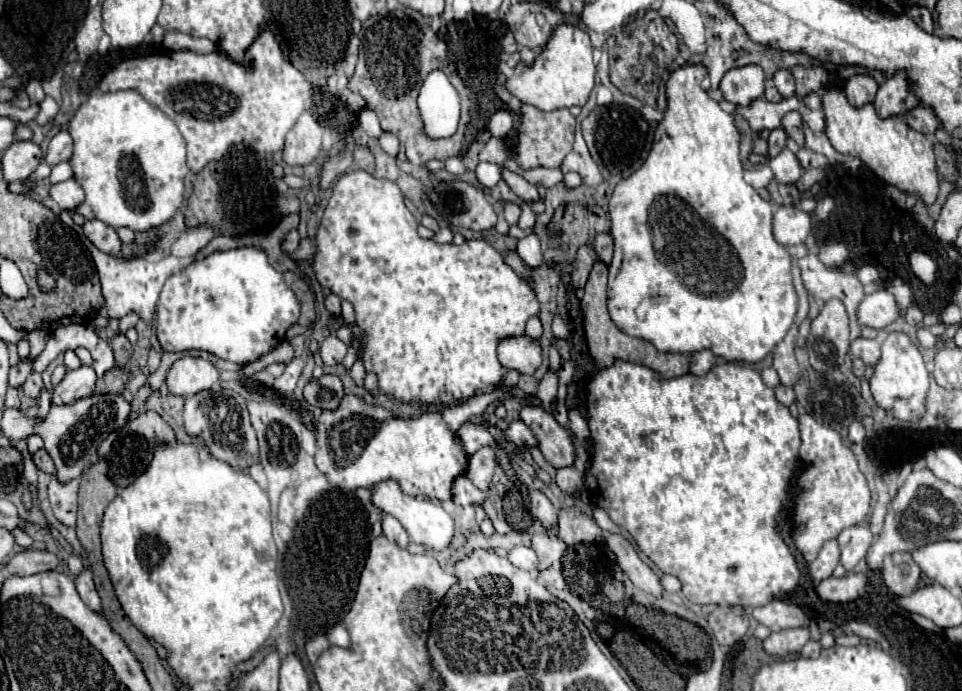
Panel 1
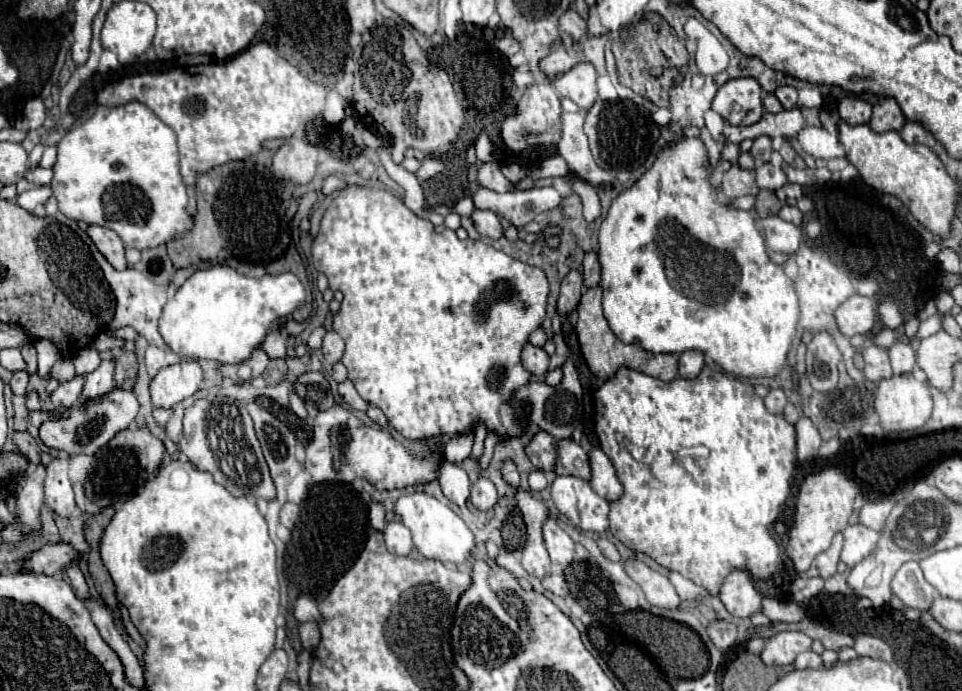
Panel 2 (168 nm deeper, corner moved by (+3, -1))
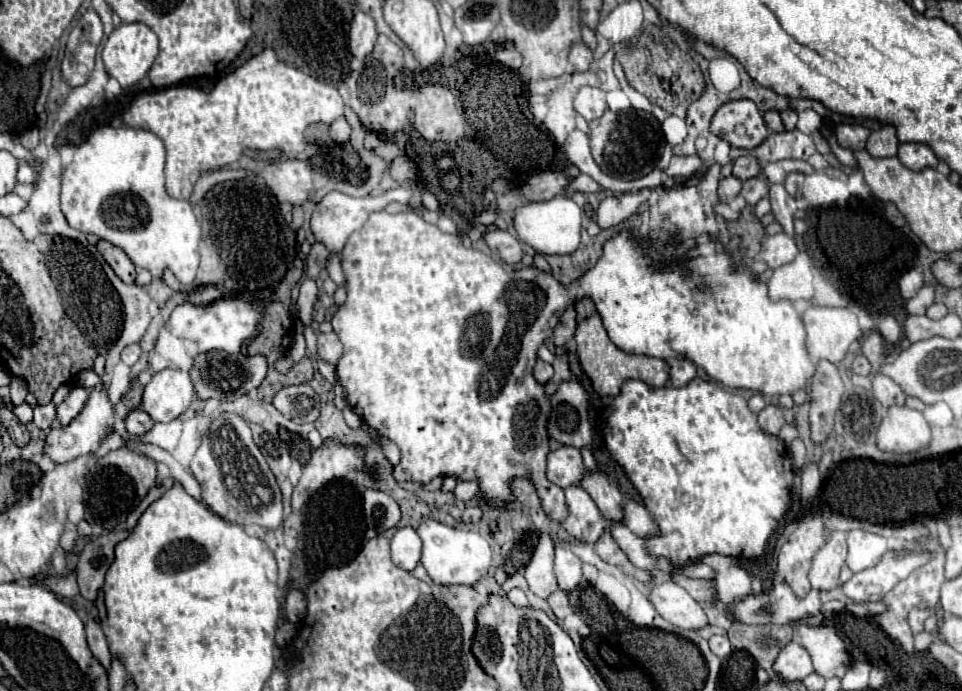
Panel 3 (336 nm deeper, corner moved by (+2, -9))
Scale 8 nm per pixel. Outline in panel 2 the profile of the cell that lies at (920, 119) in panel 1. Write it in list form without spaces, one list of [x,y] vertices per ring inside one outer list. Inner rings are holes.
[[[907,121],[905,123],[905,127],[899,131],[899,135],[903,137],[903,141],[905,143],[909,143],[909,145],[913,145],[913,143],[921,143],[921,145],[927,145],[927,147],[935,147],[935,137],[923,127],[923,125],[919,125],[919,123],[911,123],[911,121]]]

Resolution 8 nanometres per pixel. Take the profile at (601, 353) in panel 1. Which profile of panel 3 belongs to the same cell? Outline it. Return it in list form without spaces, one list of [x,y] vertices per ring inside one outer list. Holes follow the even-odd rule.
[[[594,313],[588,319],[580,321],[574,337],[576,337],[576,343],[578,343],[580,365],[586,371],[586,375],[590,377],[592,387],[594,387],[594,391],[598,395],[616,397],[626,379],[640,379],[650,387],[664,387],[670,381],[670,367],[668,367],[666,361],[656,359],[656,357],[648,357],[648,355],[632,355],[632,353],[624,353],[622,349],[618,349],[608,339],[608,333],[606,333],[598,313]]]

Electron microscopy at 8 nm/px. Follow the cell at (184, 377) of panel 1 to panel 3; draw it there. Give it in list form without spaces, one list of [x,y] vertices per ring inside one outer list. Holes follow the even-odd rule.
[[[164,369],[144,387],[142,407],[154,421],[172,421],[190,407],[192,399],[194,383],[190,383],[190,373]]]

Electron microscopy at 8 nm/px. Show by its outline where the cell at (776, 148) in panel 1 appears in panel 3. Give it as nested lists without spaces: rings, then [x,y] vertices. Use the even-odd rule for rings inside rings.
[[[744,155],[744,157],[738,157],[736,163],[734,163],[734,175],[742,181],[750,179],[750,177],[758,177],[762,175],[762,167],[758,163],[758,159],[754,159],[752,155]]]

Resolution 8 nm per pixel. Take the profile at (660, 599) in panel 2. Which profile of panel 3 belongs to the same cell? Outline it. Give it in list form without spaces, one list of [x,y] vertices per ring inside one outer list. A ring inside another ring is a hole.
[[[666,581],[654,585],[650,591],[650,603],[670,623],[682,629],[700,629],[708,625],[706,613],[698,601],[694,601],[680,585]]]

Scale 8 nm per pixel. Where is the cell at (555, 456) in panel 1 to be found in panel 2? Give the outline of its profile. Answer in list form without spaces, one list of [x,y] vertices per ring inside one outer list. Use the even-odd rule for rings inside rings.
[[[565,439],[557,443],[561,443],[561,455],[557,455],[557,475],[573,475],[589,481],[591,479],[589,451],[577,445],[573,439],[569,439],[569,443],[565,443]]]

